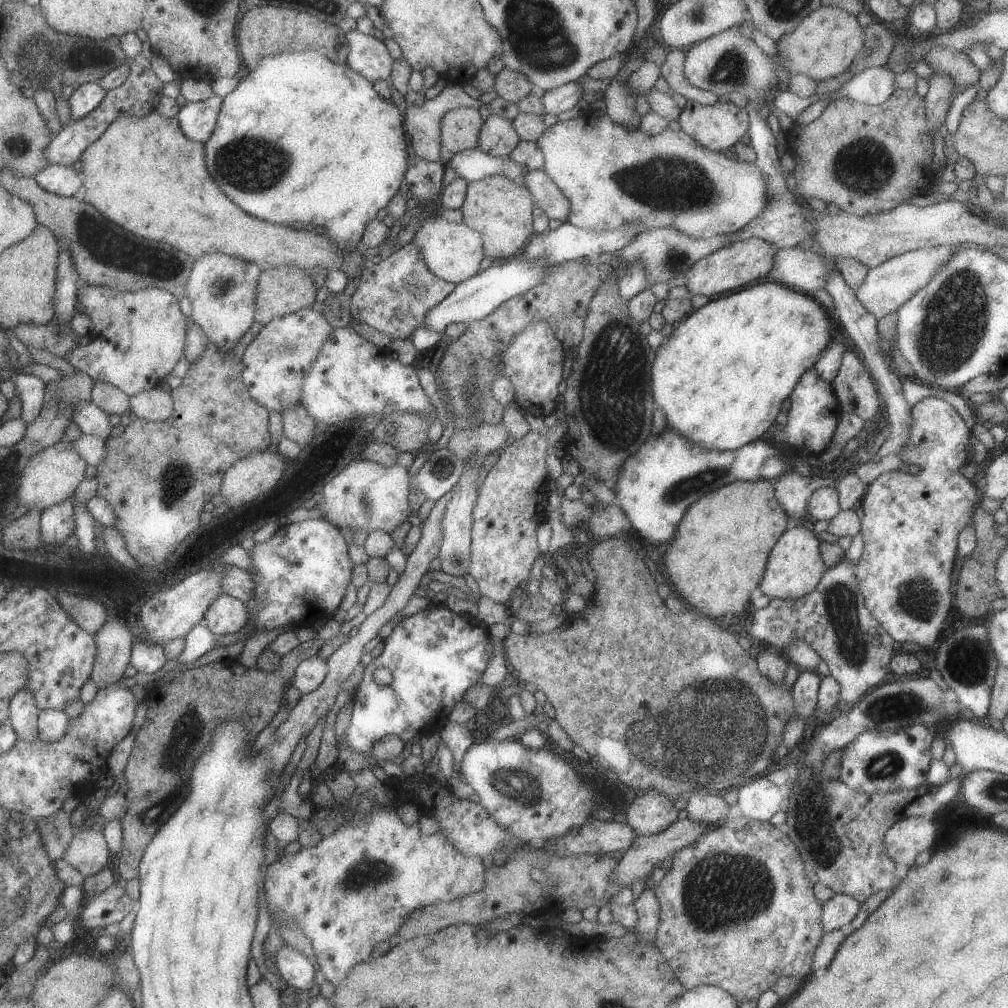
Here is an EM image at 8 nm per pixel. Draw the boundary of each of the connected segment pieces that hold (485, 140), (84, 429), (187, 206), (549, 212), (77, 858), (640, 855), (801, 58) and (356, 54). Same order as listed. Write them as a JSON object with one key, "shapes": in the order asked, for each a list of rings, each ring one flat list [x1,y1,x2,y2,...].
{"shapes":[[[489,115,481,125,477,148,485,154,504,158,519,141,511,121,503,116]],[[77,401,72,408,70,422,75,422,83,435,96,436,107,440,111,427,108,414,97,408,92,401]],[[157,112,142,117,117,117,78,158,81,161,82,185,85,188,82,200,94,206,103,218,120,226,123,231,145,240,173,244,195,259,207,252,223,253,255,263,262,271,293,266,308,272,313,267,321,267,327,272,341,270,347,280,362,272,369,263,369,258,363,255,363,246,353,250,340,249,325,233,317,234,304,228,295,230,289,225,267,222,243,212,207,176,203,156,203,143,188,139,181,132,176,118,166,119]],[[542,168,526,169,522,180,534,199,534,206,542,210,549,219,564,222,569,214,569,201,547,173]],[[83,831,72,835,68,849,61,859,73,866,85,878,105,867,109,855,101,831]],[[675,819,663,832,652,835,636,835,634,841,621,853,616,861,614,869,610,872,610,878,619,886,629,888,633,880,645,880,647,874,657,867,665,858,678,853,678,850,685,845,692,845,692,842,705,831,715,828,717,825,707,825,693,819]],[[820,6,817,10,811,11,795,30,784,34,775,42,776,56,790,76,799,73,816,83,847,71,863,43,863,29,855,16,832,6]],[[351,29,344,35,348,44,346,64,349,68,371,82,390,78,394,60,381,37,364,35,357,29]]]}

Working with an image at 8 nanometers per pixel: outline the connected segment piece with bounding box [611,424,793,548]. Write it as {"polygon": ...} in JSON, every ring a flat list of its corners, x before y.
{"polygon":[[663,424,659,436,649,436,631,458,623,459,611,487,613,500,628,518,634,538,641,538,644,547,667,544,675,536,677,525,691,503,733,481,775,480,781,473,793,469,793,462,784,463,783,457,766,438,752,440,735,450,708,451]]}

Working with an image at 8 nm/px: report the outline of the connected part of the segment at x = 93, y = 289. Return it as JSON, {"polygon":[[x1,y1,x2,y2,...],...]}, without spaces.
{"polygon":[[81,284,76,300,92,322,89,332,91,340,88,345,81,345,79,356,69,356,66,361,77,371,87,374,94,383,112,384,130,397,138,392,154,389,161,379,171,374,177,361,183,358,187,327,185,317,179,311,179,298,170,292,155,287,121,292,107,287]]}

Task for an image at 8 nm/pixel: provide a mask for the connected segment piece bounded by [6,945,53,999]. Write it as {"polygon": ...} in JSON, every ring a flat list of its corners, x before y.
{"polygon":[[36,945,36,950,30,960,23,964,15,965,14,972,9,976,7,997,16,999,29,996,32,993,34,982,43,974,43,971,52,960,45,947]]}

